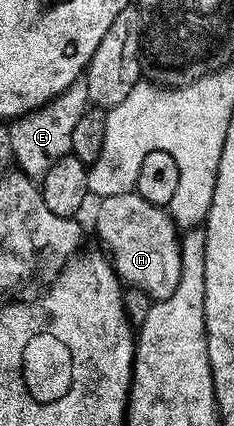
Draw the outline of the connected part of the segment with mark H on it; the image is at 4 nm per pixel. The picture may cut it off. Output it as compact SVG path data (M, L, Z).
M135 191L110 195L97 205L100 206L96 209L96 233L121 282L146 291L153 302L170 296L174 287L178 287L178 275L182 271L181 234L173 214L165 206L142 199Z

